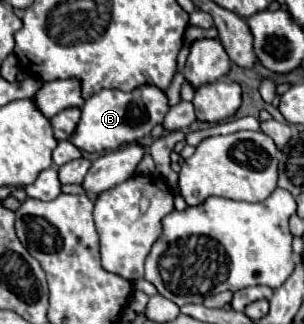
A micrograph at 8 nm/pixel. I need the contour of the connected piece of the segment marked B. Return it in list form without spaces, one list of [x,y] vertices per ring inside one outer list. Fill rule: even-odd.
[[[145,84],[139,86],[131,92],[123,90],[101,90],[93,94],[81,108],[81,122],[71,138],[71,142],[79,150],[87,152],[103,152],[103,150],[117,150],[119,146],[131,144],[141,140],[151,132],[155,124],[161,124],[165,114],[169,112],[169,100],[167,92],[153,86]]]

